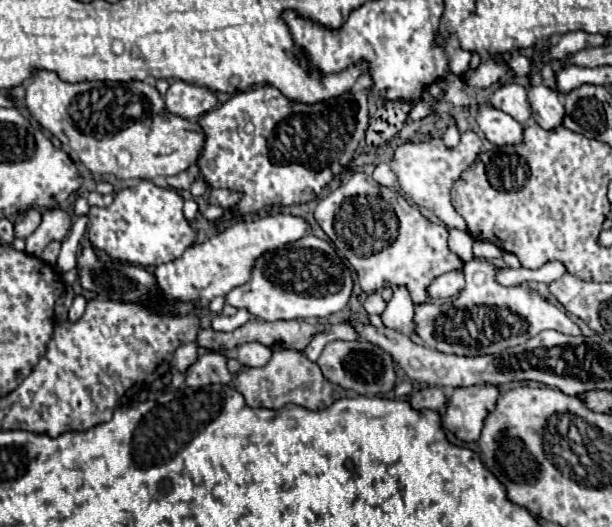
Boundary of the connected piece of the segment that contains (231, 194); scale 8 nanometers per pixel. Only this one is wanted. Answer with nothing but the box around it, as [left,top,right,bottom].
[208,189,240,207]

